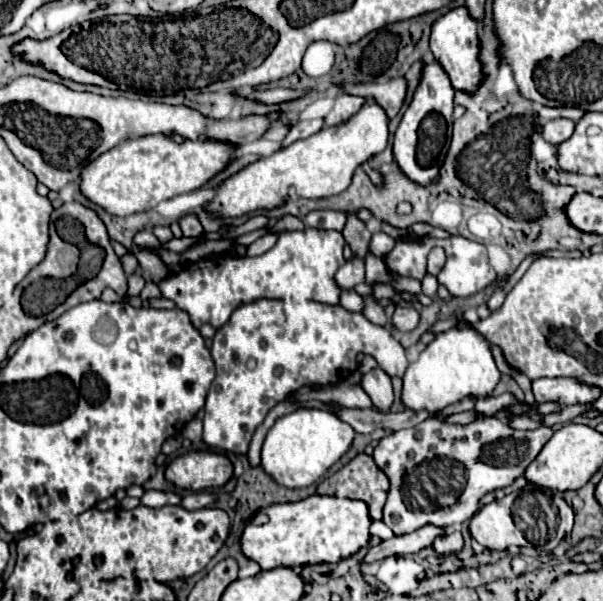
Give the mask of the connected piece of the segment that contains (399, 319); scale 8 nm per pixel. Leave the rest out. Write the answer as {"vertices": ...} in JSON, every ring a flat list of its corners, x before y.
{"vertices":[[397,306,393,318,391,318,391,324,399,330,399,332,409,332,409,330,415,330,419,326,419,312,411,306]]}

